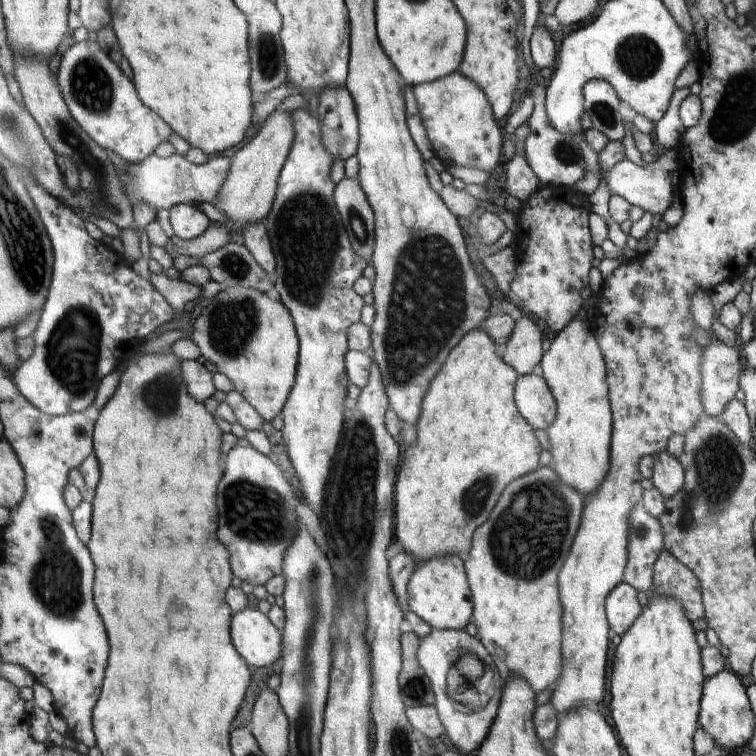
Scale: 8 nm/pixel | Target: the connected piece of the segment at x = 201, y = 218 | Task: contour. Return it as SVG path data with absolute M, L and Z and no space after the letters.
M179 204L170 208L169 212L174 234L182 240L194 240L210 227L208 216L202 214L198 206Z

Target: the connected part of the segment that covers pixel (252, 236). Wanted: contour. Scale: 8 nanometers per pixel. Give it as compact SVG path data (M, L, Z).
M264 221L248 224L241 229L243 245L250 251L254 260L271 276L275 272L275 253L271 248L270 236Z

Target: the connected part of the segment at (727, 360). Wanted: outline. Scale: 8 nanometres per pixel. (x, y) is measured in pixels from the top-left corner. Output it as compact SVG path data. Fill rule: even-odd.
M710 344L704 349L704 394L703 406L706 414L720 418L726 406L735 399L740 389L740 354L734 347Z

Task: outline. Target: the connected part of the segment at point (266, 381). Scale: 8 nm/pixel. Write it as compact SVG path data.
M232 286L214 295L212 302L196 311L193 319L190 333L183 329L167 330L147 341L139 353L167 354L176 340L190 338L201 355L230 379L235 390L265 421L274 420L283 412L298 368L299 340L286 306L260 290Z

